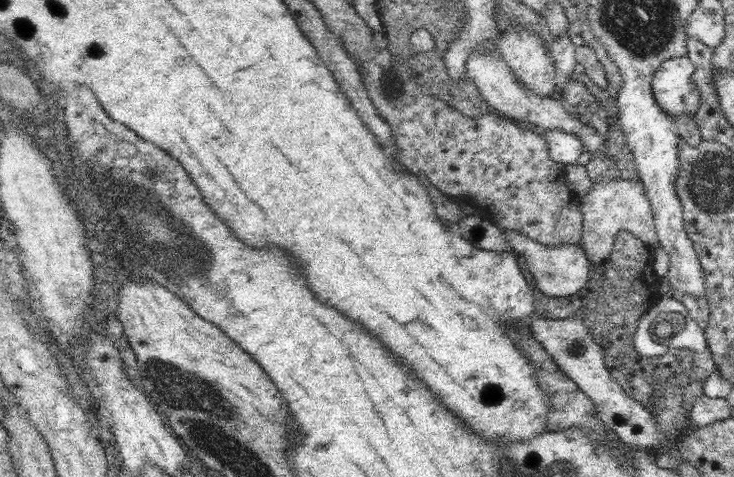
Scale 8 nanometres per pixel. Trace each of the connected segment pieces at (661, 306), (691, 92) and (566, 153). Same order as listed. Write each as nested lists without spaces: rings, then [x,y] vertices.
[[[662,295],[640,320],[634,334],[634,347],[641,355],[658,356],[670,350],[672,337],[686,327],[686,306],[669,295]]]
[[[688,56],[672,57],[660,64],[658,72],[652,78],[653,95],[657,105],[670,118],[682,114],[694,117],[694,112],[698,110],[700,93],[694,88],[692,81],[694,70],[694,64]]]
[[[559,128],[558,130],[544,132],[544,137],[546,137],[551,152],[551,159],[557,163],[573,165],[585,150],[578,137],[562,132]]]

